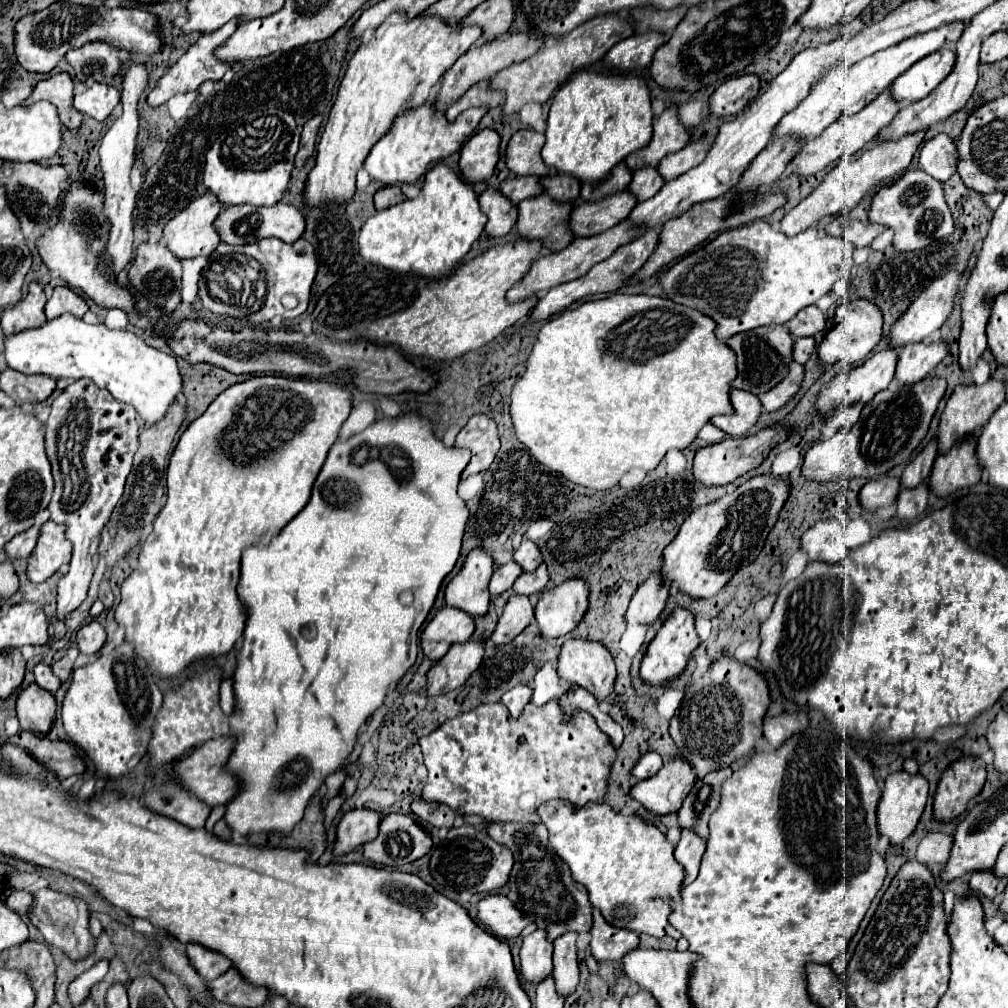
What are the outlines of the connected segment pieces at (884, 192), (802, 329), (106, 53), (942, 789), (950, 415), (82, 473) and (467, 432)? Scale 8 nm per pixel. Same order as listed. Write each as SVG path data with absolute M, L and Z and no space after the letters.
M908 170L892 184L882 186L870 200L868 220L894 230L892 246L896 252L914 252L930 246L934 240L948 238L954 232L954 218L944 200L942 184L918 170Z
M808 306L800 310L788 324L788 330L792 338L802 338L802 336L814 336L826 326L826 316L820 312L818 306Z
M86 42L84 46L66 52L64 58L74 68L76 78L82 82L104 82L106 74L120 72L118 50L106 42Z
M974 756L952 762L940 776L934 794L934 814L962 814L986 781L986 768L976 764Z
M990 378L986 384L968 384L968 386L956 386L952 396L948 398L948 404L942 412L940 418L940 428L938 428L938 450L946 452L952 448L952 444L960 442L966 436L974 436L992 416L992 412L1004 402L1004 382Z
M86 378L76 380L52 402L52 412L46 422L46 454L56 486L48 510L56 524L66 524L66 538L72 542L72 562L68 574L58 584L58 620L64 620L86 598L98 558L100 530L124 492L136 450L136 410L118 402L108 390L98 388L94 382Z
M486 414L472 416L466 422L466 426L458 432L456 448L468 448L472 452L472 458L470 458L466 470L462 472L462 478L468 478L470 474L478 474L478 472L486 470L492 464L492 460L500 448L496 422Z

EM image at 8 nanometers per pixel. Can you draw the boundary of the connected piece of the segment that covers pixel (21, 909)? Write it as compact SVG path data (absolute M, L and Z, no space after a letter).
M18 890L18 892L12 892L6 902L18 914L26 914L30 910L30 904L32 904L32 894L28 890Z

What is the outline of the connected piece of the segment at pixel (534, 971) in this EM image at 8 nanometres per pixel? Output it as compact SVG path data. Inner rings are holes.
M544 928L524 936L520 950L520 974L528 982L542 982L552 974L552 944L548 942Z

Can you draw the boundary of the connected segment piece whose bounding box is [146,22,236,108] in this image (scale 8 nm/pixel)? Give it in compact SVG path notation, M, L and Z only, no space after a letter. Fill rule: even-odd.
M228 22L228 24L224 24L220 30L216 30L216 32L212 32L212 34L200 36L200 40L198 40L196 44L192 44L190 50L188 50L188 52L158 80L158 84L152 88L152 92L150 92L148 98L146 98L146 100L148 100L148 106L158 108L158 106L166 104L168 98L174 96L174 94L194 92L194 90L198 90L200 84L206 82L206 80L214 80L214 82L220 80L220 78L226 74L226 70L230 68L230 64L216 60L214 50L216 50L216 46L220 46L222 42L226 42L226 40L234 34L234 30L236 30L236 22Z

